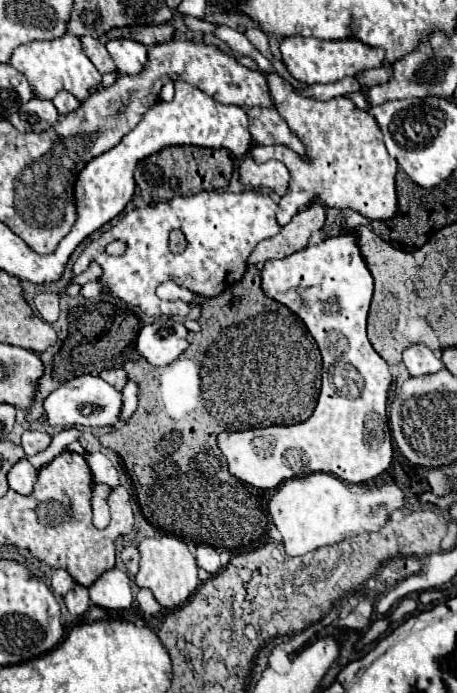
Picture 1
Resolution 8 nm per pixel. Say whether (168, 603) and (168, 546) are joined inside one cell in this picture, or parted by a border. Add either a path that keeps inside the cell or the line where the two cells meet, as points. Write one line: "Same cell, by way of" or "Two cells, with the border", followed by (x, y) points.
Same cell, by way of (161, 575)

